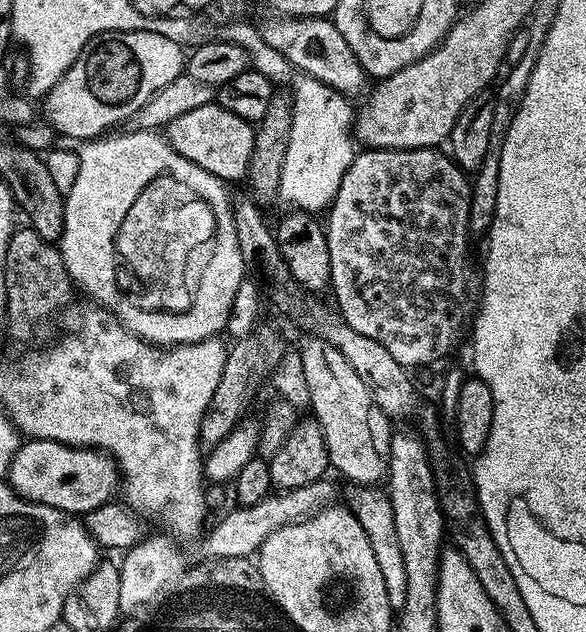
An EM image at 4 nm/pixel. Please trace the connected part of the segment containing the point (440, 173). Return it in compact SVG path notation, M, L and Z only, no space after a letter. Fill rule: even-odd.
M434 147L373 148L361 151L353 158L353 164L346 170L341 185L338 186L337 194L326 212L328 215L326 231L330 250L330 278L332 279L330 292L336 295L337 306L335 307L338 313L358 334L380 342L390 352L391 357L407 370L414 370L419 364L432 364L435 360L442 359L451 350L452 343L460 336L460 327L464 323L465 325L469 323L474 312L474 305L482 292L477 265L475 268L471 258L468 257L468 238L470 239L468 219L470 218L472 194L470 180L464 169L458 167L447 151L440 151L444 150Z

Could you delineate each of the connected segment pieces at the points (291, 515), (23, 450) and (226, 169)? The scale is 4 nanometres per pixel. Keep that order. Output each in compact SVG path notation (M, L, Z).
M321 478L301 488L289 488L279 494L269 494L266 498L262 498L262 502L249 508L233 507L232 511L223 513L224 524L214 525L212 533L205 538L204 544L208 547L208 556L228 559L255 557L260 551L262 542L266 542L266 538L274 534L274 530L297 520L305 520L313 512L319 512L321 508L331 505L335 501L332 500L335 496L335 486L328 481L328 478Z
M25 439L13 456L7 483L18 495L63 512L87 514L117 495L122 473L113 457L94 448L72 448L57 440Z
M219 102L198 106L198 110L190 110L190 114L181 114L166 129L166 139L175 152L225 182L243 181L247 177L255 137L249 121L238 118L238 114L230 114Z

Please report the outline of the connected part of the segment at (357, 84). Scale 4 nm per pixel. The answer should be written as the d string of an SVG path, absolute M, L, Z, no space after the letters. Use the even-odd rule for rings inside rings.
M322 16L272 19L276 20L270 21L262 28L265 42L280 51L297 73L313 76L348 98L354 98L360 91L362 91L361 93L365 91L364 67L358 62L354 50L350 50L350 46L346 46L346 38L342 38L342 34L331 19Z

